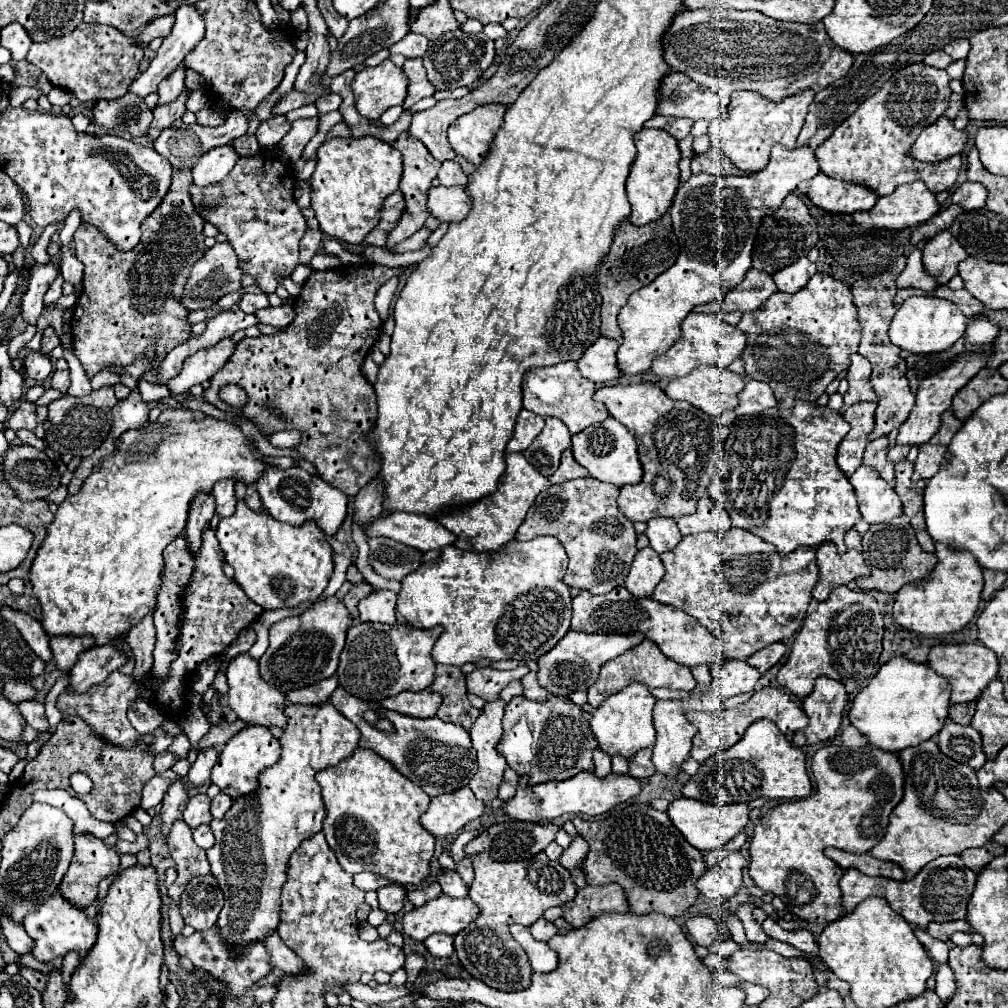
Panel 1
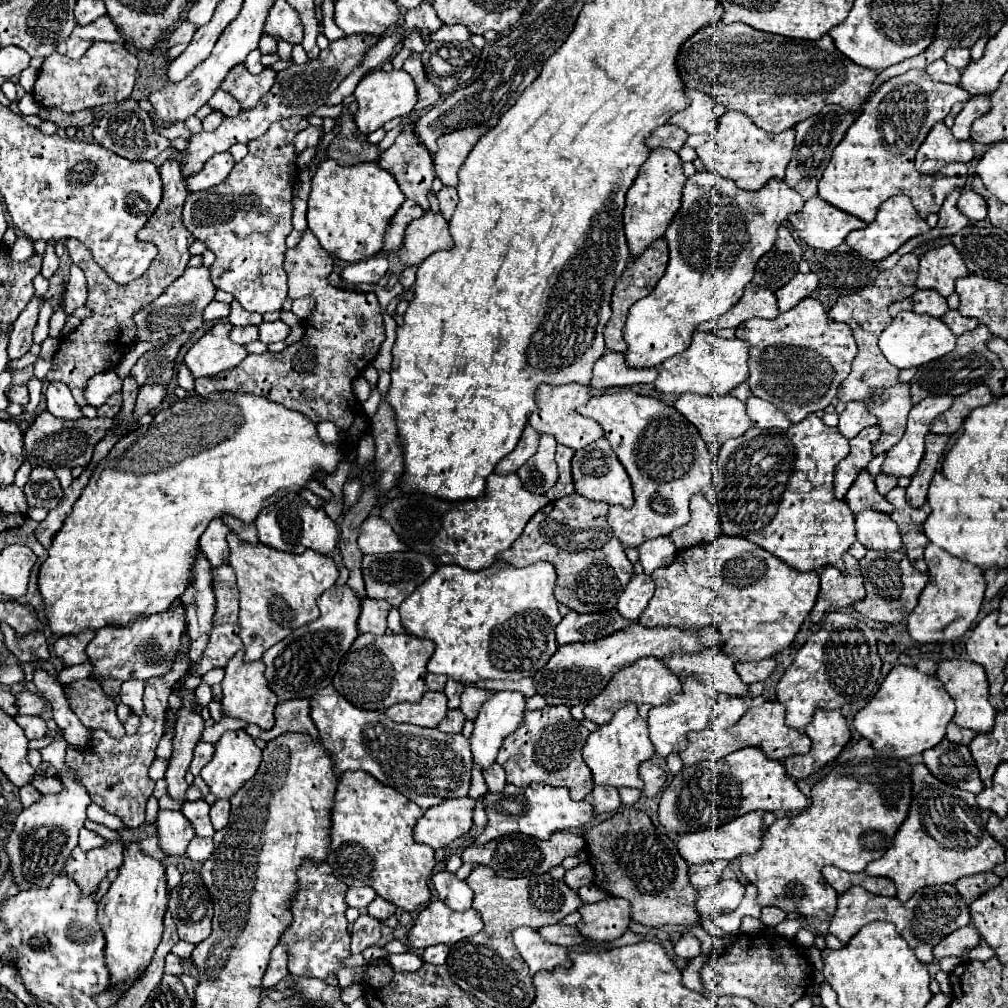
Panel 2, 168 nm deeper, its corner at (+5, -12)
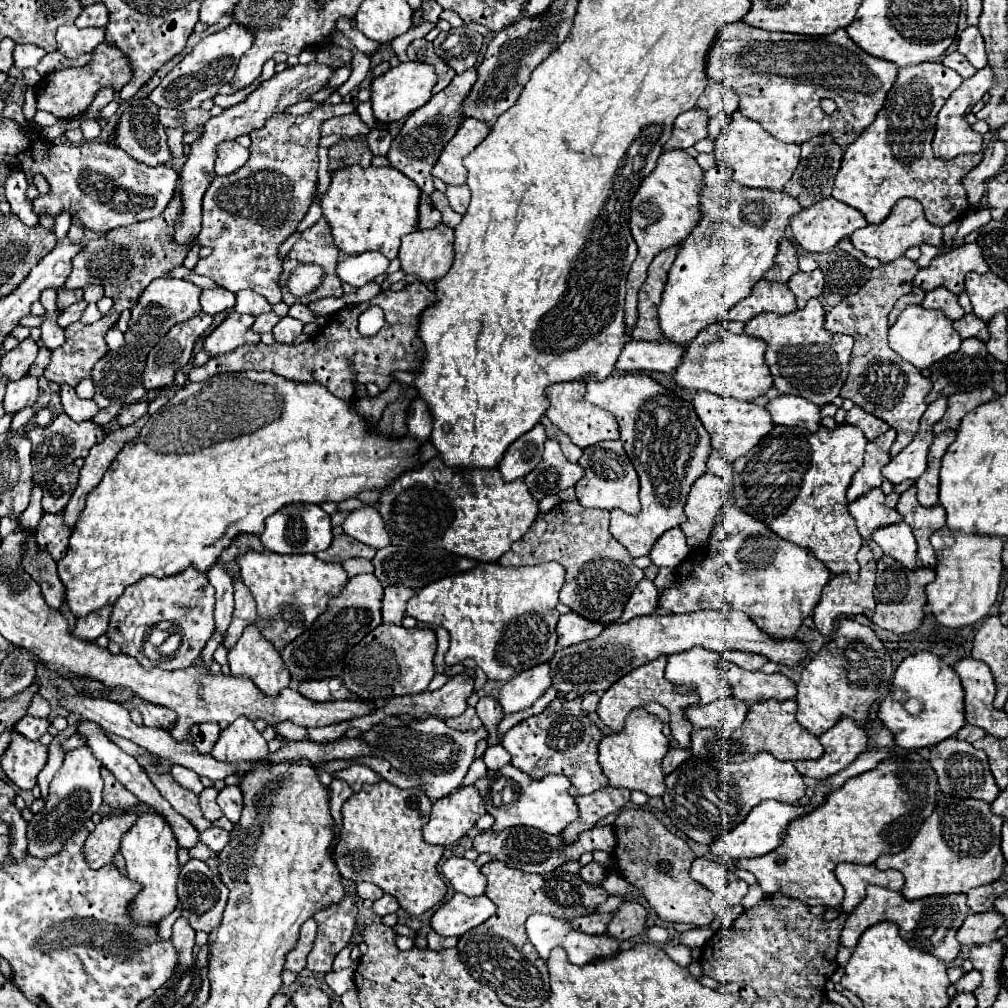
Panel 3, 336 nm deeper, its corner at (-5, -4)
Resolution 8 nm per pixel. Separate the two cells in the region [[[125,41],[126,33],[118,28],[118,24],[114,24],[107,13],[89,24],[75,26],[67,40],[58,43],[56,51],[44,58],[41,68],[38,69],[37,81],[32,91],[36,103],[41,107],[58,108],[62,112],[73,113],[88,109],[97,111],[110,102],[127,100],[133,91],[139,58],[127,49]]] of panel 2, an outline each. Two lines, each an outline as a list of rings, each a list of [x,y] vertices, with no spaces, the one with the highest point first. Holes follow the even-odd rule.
[[[107,13],[89,24],[75,26],[67,40],[58,43],[56,51],[70,58],[79,59],[92,44],[98,41],[118,43],[126,41],[126,33],[118,28],[118,24],[114,24]]]
[[[102,42],[92,44],[79,59],[58,51],[47,56],[38,69],[32,94],[41,107],[58,108],[65,113],[92,109],[97,111],[106,104],[118,103],[131,97],[139,58],[124,43]]]

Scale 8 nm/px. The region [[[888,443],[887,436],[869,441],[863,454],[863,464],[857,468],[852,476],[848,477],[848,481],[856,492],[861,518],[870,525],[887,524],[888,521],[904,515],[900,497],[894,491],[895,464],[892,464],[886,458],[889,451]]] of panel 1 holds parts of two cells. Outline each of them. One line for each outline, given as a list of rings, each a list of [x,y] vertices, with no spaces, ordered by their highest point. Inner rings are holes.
[[[882,436],[877,440],[869,441],[866,445],[862,463],[867,467],[872,468],[878,473],[878,476],[882,477],[891,486],[895,485],[895,471],[894,466],[890,461],[887,460],[888,453],[888,437]]]
[[[864,463],[848,477],[848,481],[856,492],[861,518],[868,524],[887,524],[904,515],[902,502],[894,486],[886,483]]]

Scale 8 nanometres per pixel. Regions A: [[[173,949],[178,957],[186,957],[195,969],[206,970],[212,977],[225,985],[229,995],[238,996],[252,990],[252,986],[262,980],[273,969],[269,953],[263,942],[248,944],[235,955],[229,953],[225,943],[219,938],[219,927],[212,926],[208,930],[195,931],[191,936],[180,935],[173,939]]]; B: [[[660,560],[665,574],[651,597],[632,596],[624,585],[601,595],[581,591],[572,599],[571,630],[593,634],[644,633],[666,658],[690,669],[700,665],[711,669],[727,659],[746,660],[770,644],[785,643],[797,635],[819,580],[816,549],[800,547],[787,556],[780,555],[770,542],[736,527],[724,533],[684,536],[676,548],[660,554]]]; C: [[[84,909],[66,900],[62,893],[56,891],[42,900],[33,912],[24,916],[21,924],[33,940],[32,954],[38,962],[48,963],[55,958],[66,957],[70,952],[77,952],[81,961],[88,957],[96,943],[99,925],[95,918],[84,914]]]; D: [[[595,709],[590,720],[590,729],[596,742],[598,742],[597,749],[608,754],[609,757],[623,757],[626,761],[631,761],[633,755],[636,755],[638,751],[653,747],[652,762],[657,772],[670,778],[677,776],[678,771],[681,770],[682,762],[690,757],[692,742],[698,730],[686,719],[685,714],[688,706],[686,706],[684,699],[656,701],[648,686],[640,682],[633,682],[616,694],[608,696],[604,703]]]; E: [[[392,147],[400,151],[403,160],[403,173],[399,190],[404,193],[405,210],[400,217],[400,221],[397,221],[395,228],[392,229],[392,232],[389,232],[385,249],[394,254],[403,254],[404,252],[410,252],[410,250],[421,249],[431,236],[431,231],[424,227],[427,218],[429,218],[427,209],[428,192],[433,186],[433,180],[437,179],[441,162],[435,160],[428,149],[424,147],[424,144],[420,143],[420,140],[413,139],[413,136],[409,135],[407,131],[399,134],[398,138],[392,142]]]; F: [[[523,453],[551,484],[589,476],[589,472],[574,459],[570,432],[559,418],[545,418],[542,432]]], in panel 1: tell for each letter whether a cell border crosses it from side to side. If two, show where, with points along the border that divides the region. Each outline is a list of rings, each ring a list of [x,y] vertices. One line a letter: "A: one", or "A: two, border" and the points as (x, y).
A: one
B: two, border (650, 597), (661, 603), (682, 609), (691, 615), (722, 648), (726, 659)
C: one
D: two, border (657, 701), (651, 711), (655, 732), (653, 747)
E: two, border (423, 227), (396, 243), (391, 250)
F: two, border (570, 447), (561, 454), (559, 465), (553, 474), (548, 477)

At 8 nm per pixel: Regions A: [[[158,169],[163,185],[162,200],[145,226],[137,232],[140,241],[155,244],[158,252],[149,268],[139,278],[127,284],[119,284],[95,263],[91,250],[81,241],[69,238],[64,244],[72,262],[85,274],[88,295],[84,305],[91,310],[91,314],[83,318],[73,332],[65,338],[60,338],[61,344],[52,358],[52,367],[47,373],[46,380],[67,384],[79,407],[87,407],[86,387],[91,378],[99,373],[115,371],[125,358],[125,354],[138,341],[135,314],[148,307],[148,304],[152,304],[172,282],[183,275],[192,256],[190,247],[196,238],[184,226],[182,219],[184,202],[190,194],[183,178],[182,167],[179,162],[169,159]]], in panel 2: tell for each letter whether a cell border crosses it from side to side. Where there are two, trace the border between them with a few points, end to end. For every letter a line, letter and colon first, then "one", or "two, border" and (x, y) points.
A: one

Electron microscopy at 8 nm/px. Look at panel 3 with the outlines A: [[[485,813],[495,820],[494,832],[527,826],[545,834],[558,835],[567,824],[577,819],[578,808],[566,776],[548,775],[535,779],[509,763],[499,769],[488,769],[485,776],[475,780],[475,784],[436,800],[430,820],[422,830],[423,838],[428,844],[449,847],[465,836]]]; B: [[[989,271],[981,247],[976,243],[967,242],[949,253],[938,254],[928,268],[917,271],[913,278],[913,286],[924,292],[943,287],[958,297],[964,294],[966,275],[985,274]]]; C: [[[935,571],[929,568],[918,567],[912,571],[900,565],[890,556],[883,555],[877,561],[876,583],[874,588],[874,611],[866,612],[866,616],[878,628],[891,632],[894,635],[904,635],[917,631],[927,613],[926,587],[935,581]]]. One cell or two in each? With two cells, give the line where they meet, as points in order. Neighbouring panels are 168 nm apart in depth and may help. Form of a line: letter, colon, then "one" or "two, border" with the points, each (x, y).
A: two, border (472, 785), (481, 799), (486, 812)
B: one
C: one

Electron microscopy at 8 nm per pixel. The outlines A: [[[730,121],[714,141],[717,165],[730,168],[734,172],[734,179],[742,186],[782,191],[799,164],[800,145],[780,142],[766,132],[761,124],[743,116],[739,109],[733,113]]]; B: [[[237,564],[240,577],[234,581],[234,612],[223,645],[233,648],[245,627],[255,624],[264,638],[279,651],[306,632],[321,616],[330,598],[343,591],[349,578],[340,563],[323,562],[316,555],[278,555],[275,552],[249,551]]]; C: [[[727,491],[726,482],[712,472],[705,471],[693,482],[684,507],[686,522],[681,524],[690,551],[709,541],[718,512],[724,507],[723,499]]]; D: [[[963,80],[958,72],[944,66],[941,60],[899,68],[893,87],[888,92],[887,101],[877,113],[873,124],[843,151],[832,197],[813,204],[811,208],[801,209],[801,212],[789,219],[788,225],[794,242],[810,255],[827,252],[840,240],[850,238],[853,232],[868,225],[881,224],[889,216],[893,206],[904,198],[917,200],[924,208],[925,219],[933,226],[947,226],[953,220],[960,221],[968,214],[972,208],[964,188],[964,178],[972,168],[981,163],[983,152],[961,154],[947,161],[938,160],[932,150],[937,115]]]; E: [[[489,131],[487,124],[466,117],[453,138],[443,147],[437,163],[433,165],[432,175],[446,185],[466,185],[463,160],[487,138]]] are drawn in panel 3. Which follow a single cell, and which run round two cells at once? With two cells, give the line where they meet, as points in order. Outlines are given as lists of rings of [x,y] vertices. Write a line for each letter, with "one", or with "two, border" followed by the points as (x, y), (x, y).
A: one
B: two, border (239, 577), (254, 600), (256, 612), (254, 622)
C: one
D: two, border (832, 197), (854, 207), (866, 219), (868, 224)
E: one

